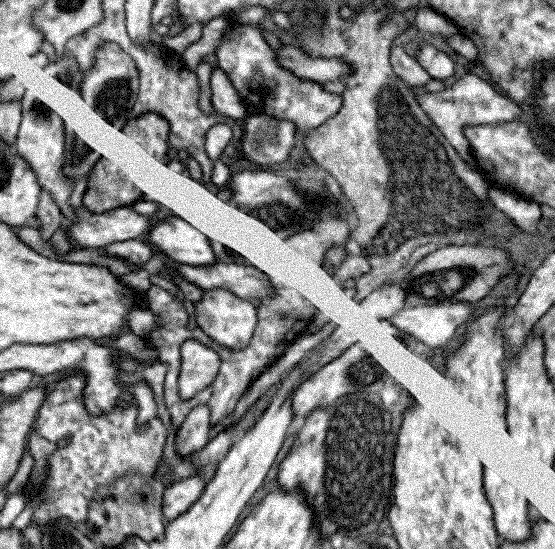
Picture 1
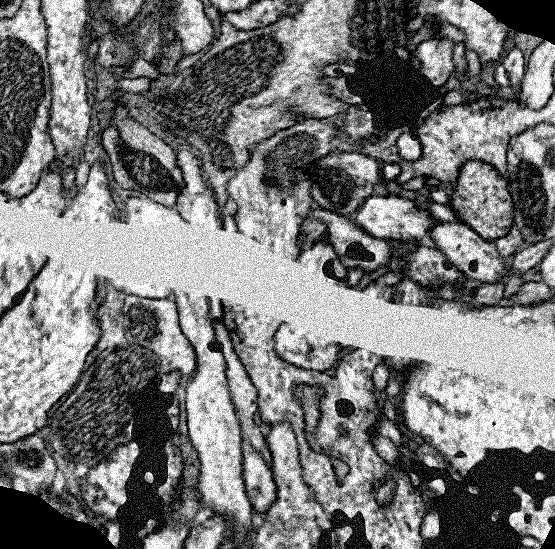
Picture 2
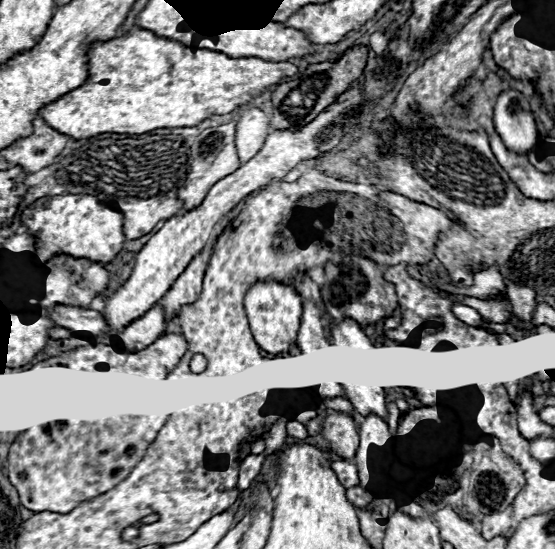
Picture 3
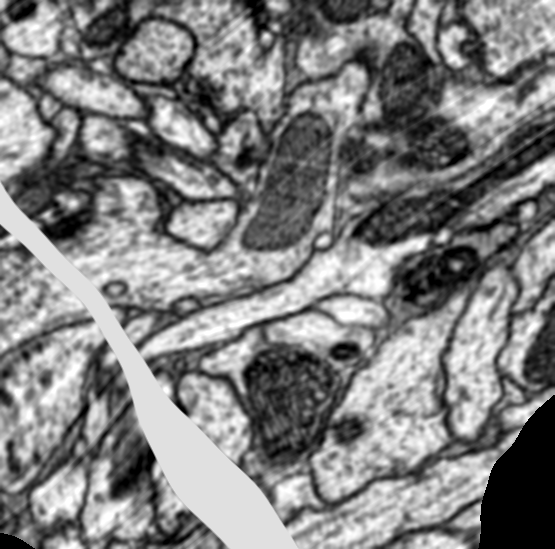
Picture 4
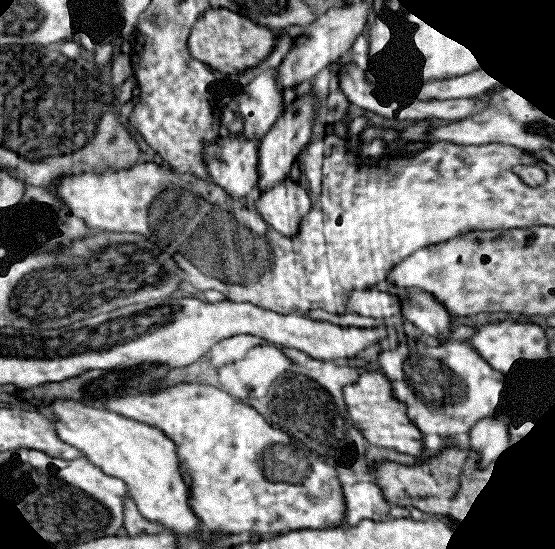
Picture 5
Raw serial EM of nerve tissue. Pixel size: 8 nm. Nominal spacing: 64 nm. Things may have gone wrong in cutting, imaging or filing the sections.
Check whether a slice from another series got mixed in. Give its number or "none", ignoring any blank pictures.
none

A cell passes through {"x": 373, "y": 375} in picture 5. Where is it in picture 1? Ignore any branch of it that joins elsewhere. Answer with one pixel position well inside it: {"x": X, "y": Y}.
{"x": 269, "y": 548}

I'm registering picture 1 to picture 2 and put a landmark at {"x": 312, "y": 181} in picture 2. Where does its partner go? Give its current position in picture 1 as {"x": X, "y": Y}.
{"x": 280, "y": 226}

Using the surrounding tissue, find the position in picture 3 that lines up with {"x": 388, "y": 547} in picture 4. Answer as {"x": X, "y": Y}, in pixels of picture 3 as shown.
{"x": 21, "y": 56}

